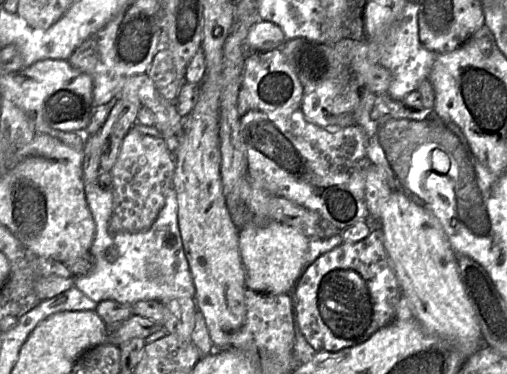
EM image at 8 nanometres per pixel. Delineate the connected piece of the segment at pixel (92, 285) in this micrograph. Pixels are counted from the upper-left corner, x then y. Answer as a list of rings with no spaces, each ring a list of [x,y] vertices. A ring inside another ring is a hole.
[[[84,183],[85,197],[95,223],[95,234],[89,249],[94,259],[90,272],[76,276],[75,286],[95,302],[114,300],[133,304],[139,300],[167,301],[172,298],[193,298],[195,284],[184,250],[179,226],[179,206],[174,187],[168,192],[165,204],[147,232],[112,233],[109,220],[113,208],[112,191],[103,191],[98,183]],[[114,247],[117,258],[108,260],[107,250]]]

